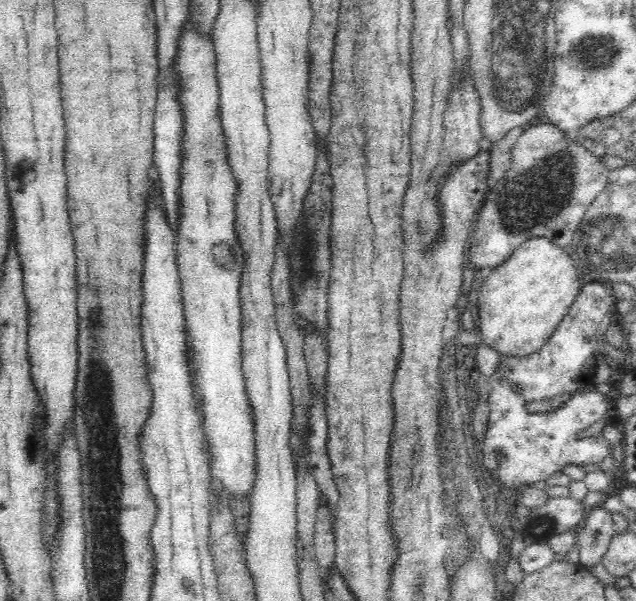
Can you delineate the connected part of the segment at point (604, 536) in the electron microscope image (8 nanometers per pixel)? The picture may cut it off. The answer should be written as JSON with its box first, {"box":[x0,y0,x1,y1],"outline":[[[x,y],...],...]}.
{"box":[575,504,612,568],"outline":[[[599,504],[588,512],[581,527],[576,530],[575,545],[579,550],[579,563],[587,568],[602,563],[612,537],[612,514]]]}

